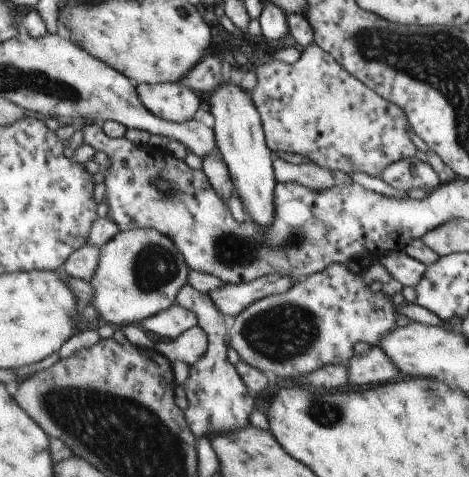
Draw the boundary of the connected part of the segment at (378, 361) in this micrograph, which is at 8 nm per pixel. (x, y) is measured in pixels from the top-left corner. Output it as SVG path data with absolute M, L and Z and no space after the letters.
M376 345L364 356L353 356L347 364L348 380L354 386L372 386L372 384L388 384L401 378L396 364Z

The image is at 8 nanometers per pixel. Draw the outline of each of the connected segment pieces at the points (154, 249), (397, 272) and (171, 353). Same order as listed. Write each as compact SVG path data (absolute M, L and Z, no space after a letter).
M150 228L120 231L100 247L100 262L90 278L94 288L89 305L98 312L94 325L109 323L115 328L141 323L176 304L180 288L188 285L188 265L172 240Z
M400 250L388 251L382 256L381 261L384 268L390 272L390 276L398 280L402 286L415 287L428 268L428 265L418 262L416 258Z
M200 326L183 332L173 342L155 343L154 349L169 361L182 360L192 365L198 362L207 350L207 334Z

